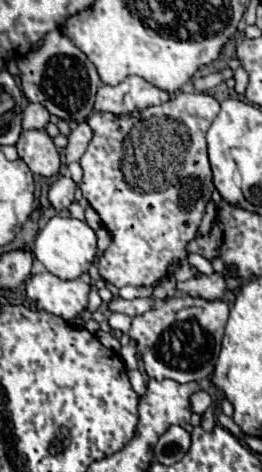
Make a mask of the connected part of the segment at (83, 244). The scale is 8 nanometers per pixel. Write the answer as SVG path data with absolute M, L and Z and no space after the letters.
M54 216L48 220L48 224L38 232L32 248L34 256L58 278L62 280L76 280L78 276L86 274L88 268L96 260L96 232L82 220L66 218L66 216Z

